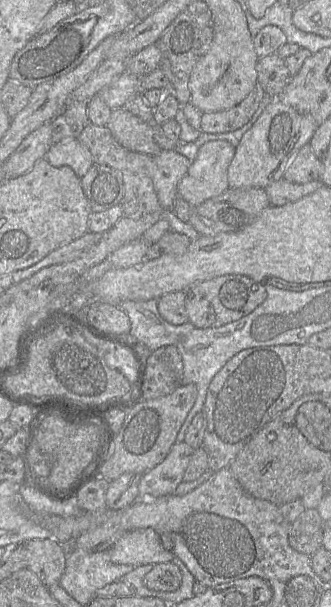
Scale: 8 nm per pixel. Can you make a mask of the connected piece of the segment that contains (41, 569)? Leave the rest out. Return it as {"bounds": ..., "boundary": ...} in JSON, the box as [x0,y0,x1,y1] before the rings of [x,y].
{"bounds":[25,538,66,588],"boundary":[[[53,538],[31,539],[25,542],[28,568],[49,588],[57,585],[66,565],[66,548]]]}

